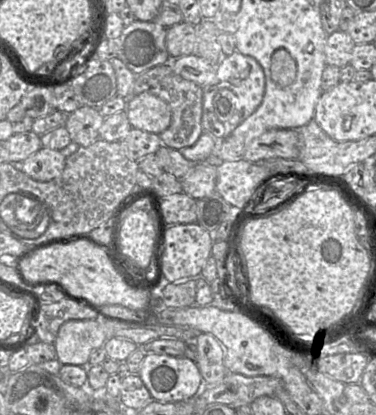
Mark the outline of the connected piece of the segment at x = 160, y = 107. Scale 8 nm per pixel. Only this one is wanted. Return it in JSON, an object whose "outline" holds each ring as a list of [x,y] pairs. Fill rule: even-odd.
{"outline":[[[148,92],[127,99],[125,112],[133,129],[160,135],[171,124],[169,105]]]}

